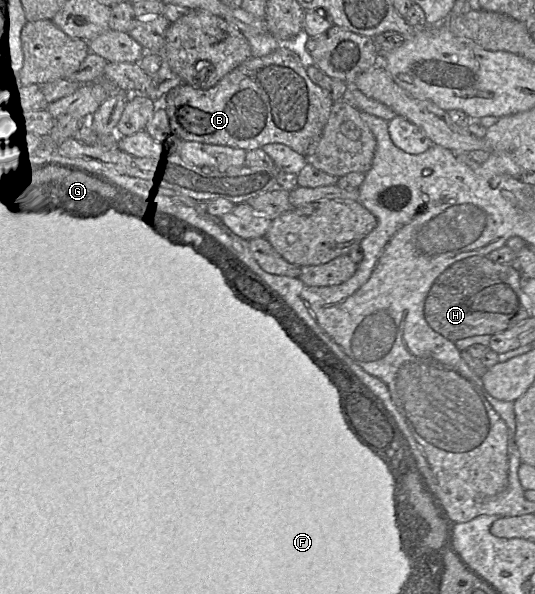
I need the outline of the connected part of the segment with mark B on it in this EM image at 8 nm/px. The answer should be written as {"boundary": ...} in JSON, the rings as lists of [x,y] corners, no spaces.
{"boundary":[[[300,43],[280,44],[265,56],[250,57],[208,90],[199,91],[185,84],[170,90],[156,108],[165,111],[170,143],[182,141],[227,146],[246,152],[262,149],[268,144],[282,144],[300,155],[308,156],[322,136],[334,102],[326,90],[311,81],[306,66]]]}

